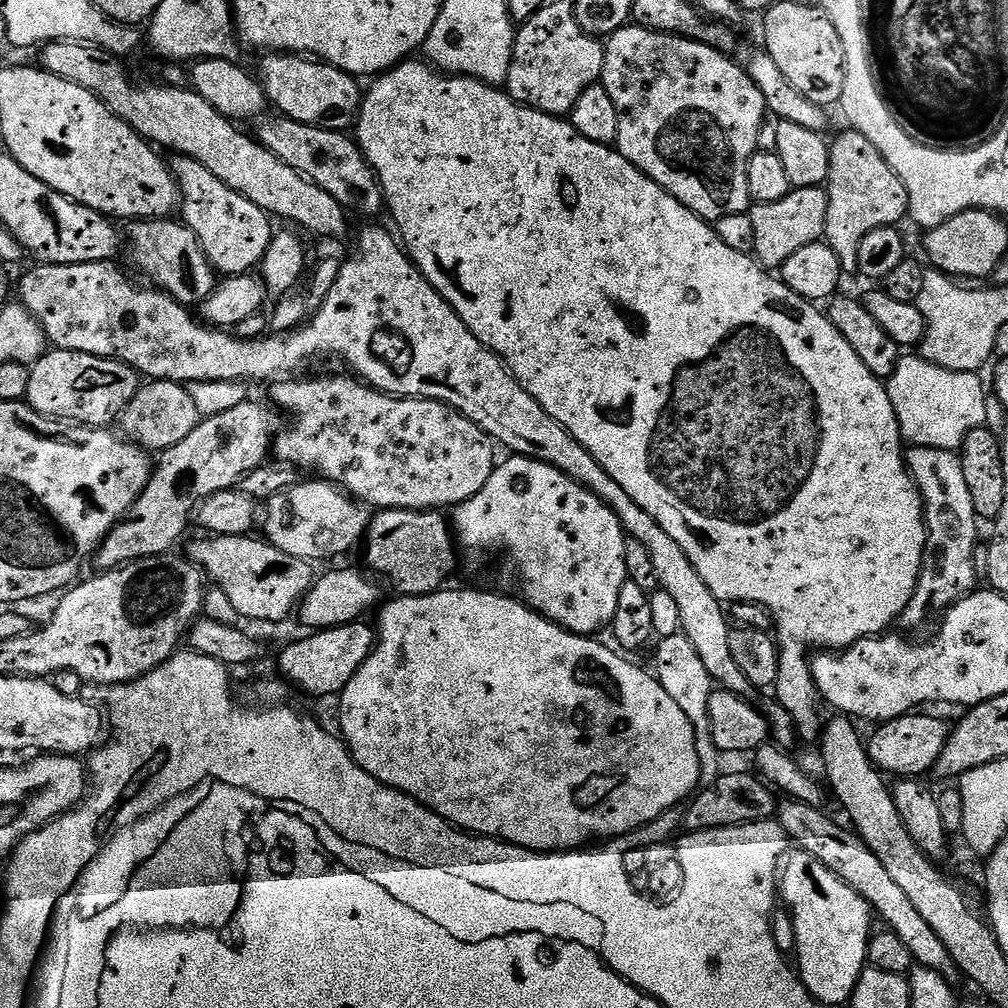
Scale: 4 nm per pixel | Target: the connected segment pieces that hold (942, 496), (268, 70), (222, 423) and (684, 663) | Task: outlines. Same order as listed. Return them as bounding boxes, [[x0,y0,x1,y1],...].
[[903,446,978,624],[258,52,364,132],[94,402,278,569],[654,632,722,782]]

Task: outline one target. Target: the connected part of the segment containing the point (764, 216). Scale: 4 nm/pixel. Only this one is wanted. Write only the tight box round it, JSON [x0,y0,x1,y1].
[747,186,828,270]

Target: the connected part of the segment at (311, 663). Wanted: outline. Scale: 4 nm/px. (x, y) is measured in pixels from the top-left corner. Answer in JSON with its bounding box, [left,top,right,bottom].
[279,622,378,696]

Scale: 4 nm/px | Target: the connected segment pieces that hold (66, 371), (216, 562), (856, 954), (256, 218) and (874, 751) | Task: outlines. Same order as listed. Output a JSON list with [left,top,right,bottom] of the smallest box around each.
[[26,348,142,428],[190,535,314,624],[778,850,874,1006],[171,155,274,277],[867,714,950,778]]

